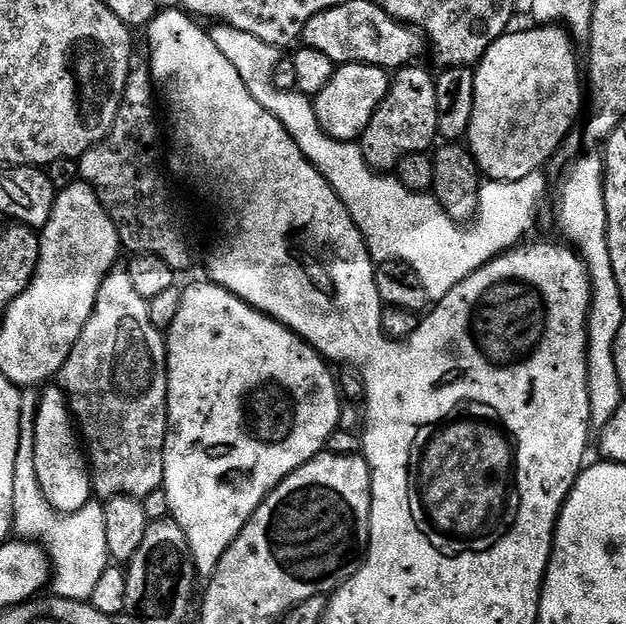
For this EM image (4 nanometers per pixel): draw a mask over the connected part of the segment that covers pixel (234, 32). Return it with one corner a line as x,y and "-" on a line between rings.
219,24
214,29
211,28
209,34
216,43
216,47
220,47
221,53
231,61
232,67
236,67
236,71
240,71
244,83
250,86
254,98
272,116
280,119
280,123
286,128
288,135
292,135
296,147
300,147
300,151
305,157
322,172
322,177
336,191
338,198
346,204
346,210
352,215
356,227
362,233
365,243
370,249
371,258
378,263
400,261
402,264
412,267
412,271
416,271
416,275
420,275
422,285
428,291
431,302
441,301
442,297
448,295
448,291
452,291
452,287
460,284
467,275
484,267
491,259
505,253
507,249
515,248
525,238
522,236
533,227
534,220
538,217
538,208
542,205
542,196
546,193
545,172
539,171
532,175
524,175
524,179
515,181
483,180
478,214
474,217
472,224
467,227
465,224
453,221
430,193
409,193
398,182
397,176
383,175
372,168
364,159
361,144
353,141
337,141
329,137
316,119
314,102
311,98
297,91
292,93
280,91
274,82
276,63
283,60
284,57
283,50
279,46
264,43
264,39
256,39
256,35
248,35
248,31
233,29
231,25

